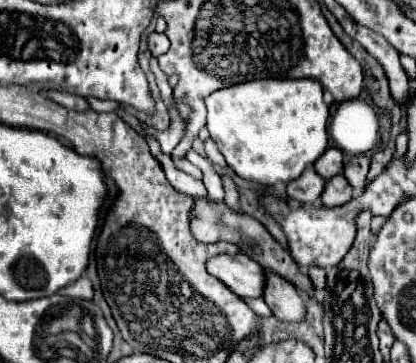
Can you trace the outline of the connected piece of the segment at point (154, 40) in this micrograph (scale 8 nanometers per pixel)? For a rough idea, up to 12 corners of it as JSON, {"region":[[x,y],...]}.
{"region":[[151,32],[147,38],[153,56],[169,50],[165,34]]}

